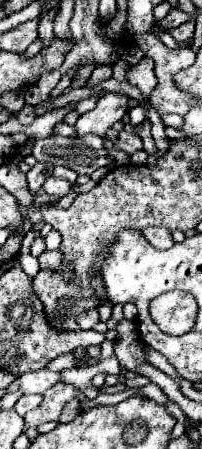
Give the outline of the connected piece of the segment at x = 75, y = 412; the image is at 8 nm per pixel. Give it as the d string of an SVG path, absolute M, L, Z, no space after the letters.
M77 398L70 400L63 408L61 416L59 417L59 422L67 423L74 420L80 413L80 401Z

